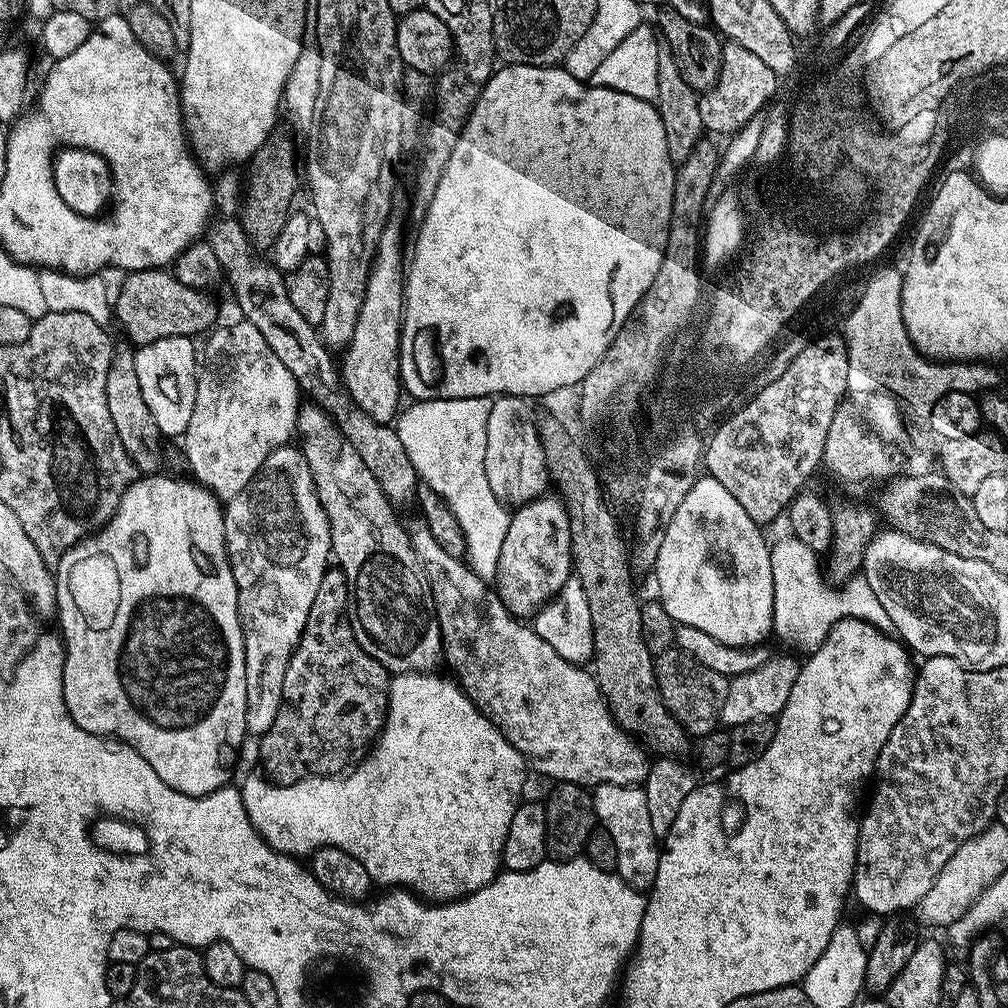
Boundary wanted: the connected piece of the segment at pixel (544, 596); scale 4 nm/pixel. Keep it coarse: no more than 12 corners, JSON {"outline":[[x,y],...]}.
{"outline":[[541,494],[511,513],[496,593],[535,617],[574,572],[568,512]]}

